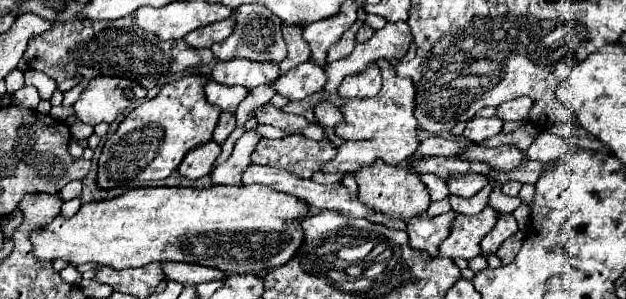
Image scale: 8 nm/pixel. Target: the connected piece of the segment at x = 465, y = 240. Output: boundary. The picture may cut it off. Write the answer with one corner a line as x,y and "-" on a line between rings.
487,206
477,216
463,216
455,218
451,226
449,238
439,246
439,254
445,258
465,258
471,260
481,254
481,238
493,228
497,212

